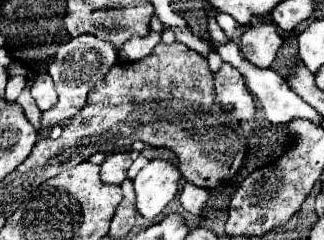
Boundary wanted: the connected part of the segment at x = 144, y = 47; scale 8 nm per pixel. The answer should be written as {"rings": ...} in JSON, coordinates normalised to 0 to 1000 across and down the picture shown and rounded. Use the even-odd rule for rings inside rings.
{"rings":[[[460,133],[448,158],[429,158],[429,150],[410,150],[386,200],[380,200],[380,233],[398,250],[398,258],[417,258],[417,250],[435,250],[448,233],[466,225],[466,208],[478,200],[478,183],[497,175],[497,142],[491,133]]]}

